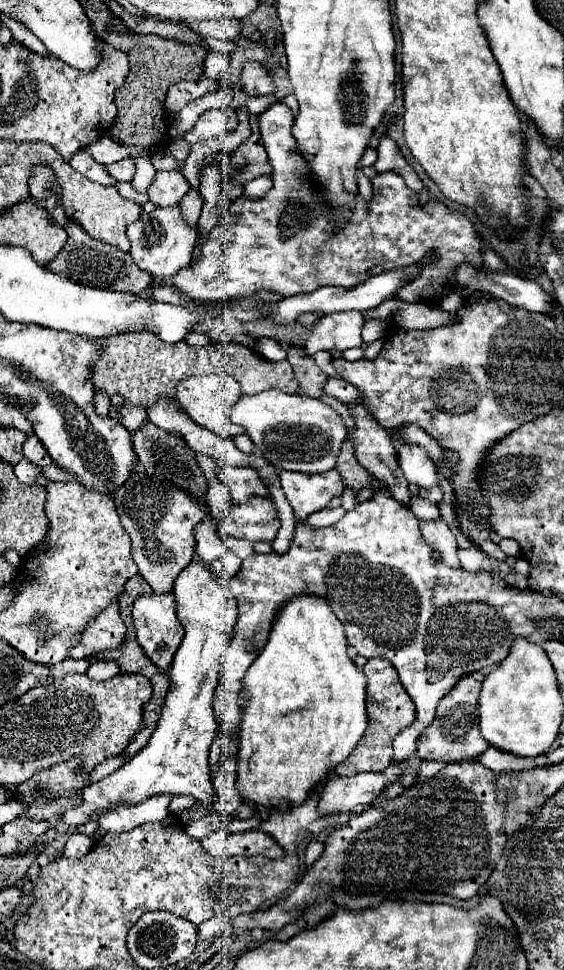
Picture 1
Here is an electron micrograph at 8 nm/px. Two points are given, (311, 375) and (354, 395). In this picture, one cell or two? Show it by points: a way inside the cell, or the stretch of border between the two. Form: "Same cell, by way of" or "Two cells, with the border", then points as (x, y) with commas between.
Two cells, with the border (329, 378), (325, 381), (323, 391), (349, 405)

